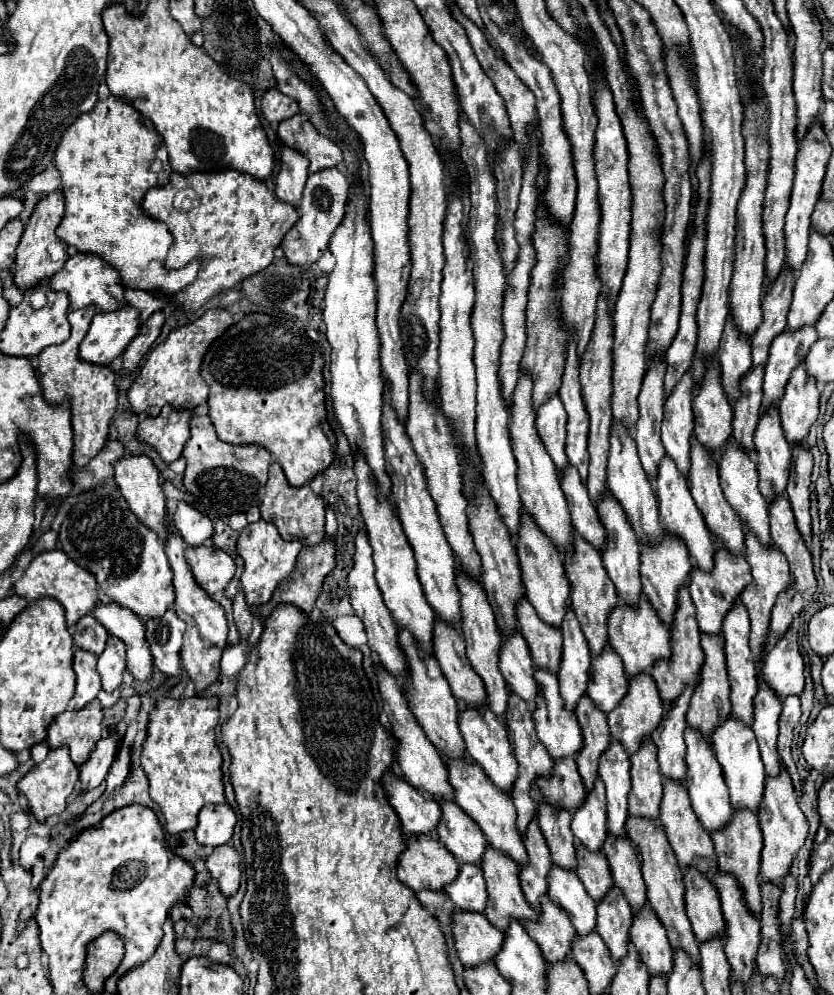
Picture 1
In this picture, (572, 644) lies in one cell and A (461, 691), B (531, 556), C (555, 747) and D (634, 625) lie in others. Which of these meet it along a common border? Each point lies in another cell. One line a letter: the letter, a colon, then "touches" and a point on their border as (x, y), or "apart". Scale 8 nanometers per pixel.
A: apart
B: touches (563, 616)
C: touches (562, 698)
D: apart

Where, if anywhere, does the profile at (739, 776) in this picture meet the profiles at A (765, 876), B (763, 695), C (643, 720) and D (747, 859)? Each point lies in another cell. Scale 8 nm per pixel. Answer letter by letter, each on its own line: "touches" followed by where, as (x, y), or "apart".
A: touches (763, 795)
B: touches (759, 751)
C: apart
D: touches (748, 810)

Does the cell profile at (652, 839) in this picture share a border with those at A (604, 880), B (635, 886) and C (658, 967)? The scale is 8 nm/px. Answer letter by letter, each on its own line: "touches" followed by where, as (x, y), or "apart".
A: apart
B: touches (641, 869)
C: touches (661, 925)

